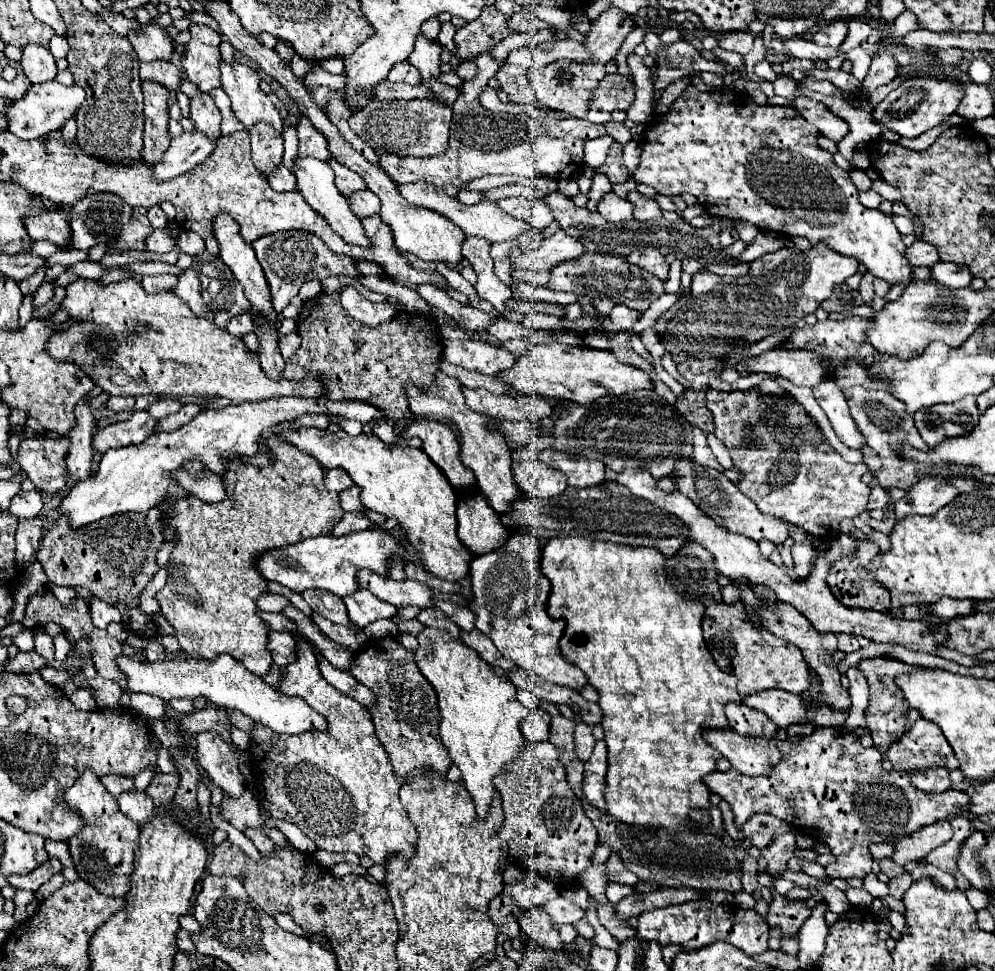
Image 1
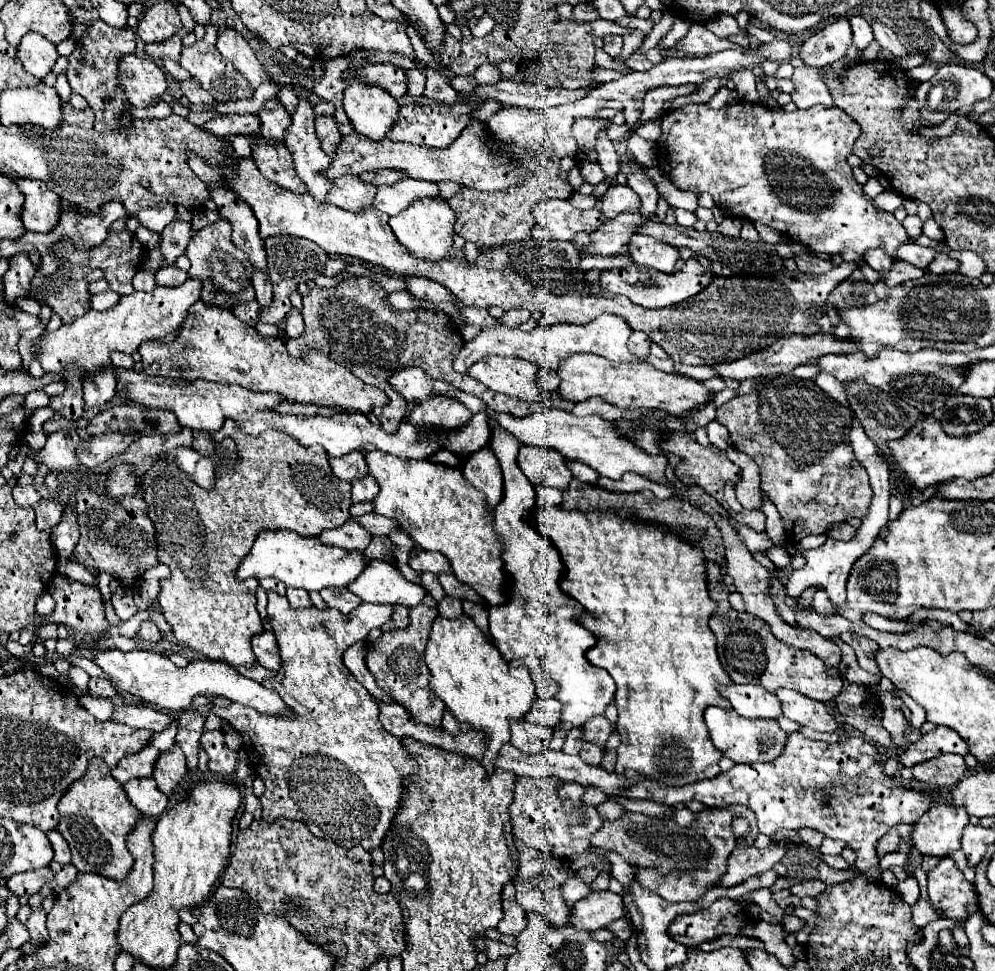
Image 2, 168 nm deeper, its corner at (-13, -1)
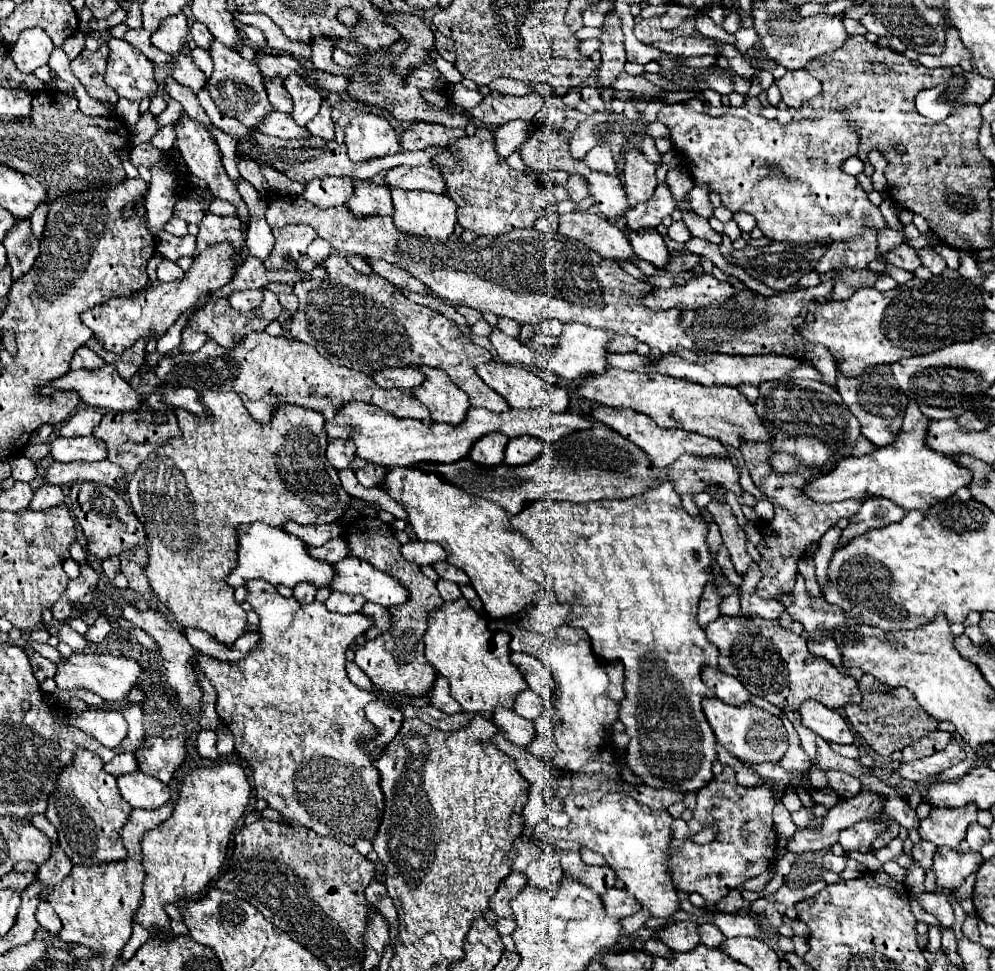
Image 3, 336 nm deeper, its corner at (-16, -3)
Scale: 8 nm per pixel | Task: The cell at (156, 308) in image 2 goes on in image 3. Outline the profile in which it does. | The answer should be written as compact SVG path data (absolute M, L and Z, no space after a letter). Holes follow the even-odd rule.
M228 241L210 245L206 251L200 253L200 257L194 257L194 263L190 271L184 275L178 283L152 283L148 289L144 289L140 295L128 297L128 299L110 299L108 303L94 307L92 311L86 311L86 327L94 331L94 337L104 345L106 351L112 353L124 353L128 347L132 347L140 337L156 339L166 333L170 325L176 323L176 319L194 307L198 297L206 293L208 289L220 289L228 285L234 277L234 259L236 247Z

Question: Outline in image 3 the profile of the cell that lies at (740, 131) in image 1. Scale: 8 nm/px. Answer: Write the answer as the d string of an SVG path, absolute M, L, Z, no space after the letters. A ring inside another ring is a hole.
M686 103L666 105L658 111L658 121L662 121L672 131L672 141L686 163L692 163L692 177L696 183L708 183L714 193L722 197L722 205L740 213L746 211L754 215L764 237L772 241L792 241L792 243L824 243L848 241L868 227L880 231L886 221L878 207L868 201L868 195L858 185L856 177L842 171L842 161L856 155L858 135L844 121L842 111L830 111L824 119L804 119L800 123L780 125L778 121L754 115L744 107L730 107L724 115L712 117L694 111Z

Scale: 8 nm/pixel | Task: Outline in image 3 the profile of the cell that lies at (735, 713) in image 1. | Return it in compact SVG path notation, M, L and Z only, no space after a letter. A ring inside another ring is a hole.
M704 667L702 669L702 679L704 683L716 693L718 699L732 703L732 705L740 705L740 703L748 703L750 693L744 689L744 685L738 683L736 677L722 673L720 669L712 669L712 667Z

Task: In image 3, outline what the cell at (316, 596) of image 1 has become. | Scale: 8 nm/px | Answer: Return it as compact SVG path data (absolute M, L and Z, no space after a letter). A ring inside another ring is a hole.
M332 591L328 601L326 601L326 607L332 613L344 613L344 615L348 615L348 613L358 613L364 603L366 601L362 599L362 595L348 595L348 593L336 593L336 591Z

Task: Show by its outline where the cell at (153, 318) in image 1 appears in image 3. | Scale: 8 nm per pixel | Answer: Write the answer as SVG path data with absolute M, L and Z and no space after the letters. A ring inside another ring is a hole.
M266 331L250 333L244 341L228 351L208 341L196 353L168 355L156 365L156 375L166 385L192 387L196 391L234 391L246 395L252 401L258 401L264 395L282 395L288 403L320 411L328 421L334 419L344 403L364 401L396 417L410 417L432 425L430 413L410 393L400 389L382 389L370 375L330 363L312 345L304 345L302 341L296 341L292 337L272 337Z

